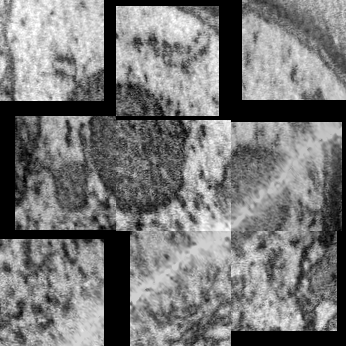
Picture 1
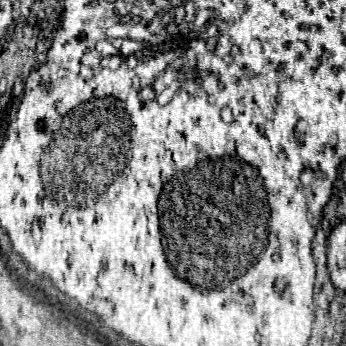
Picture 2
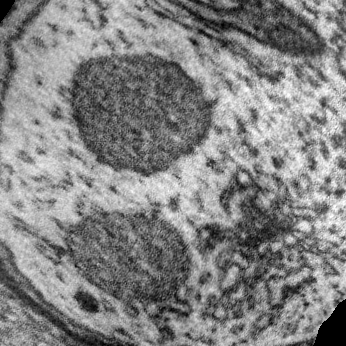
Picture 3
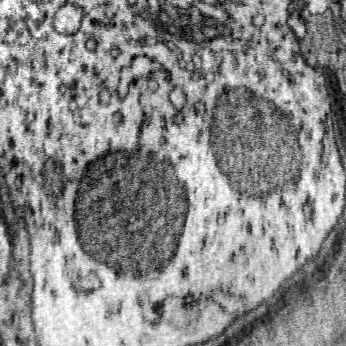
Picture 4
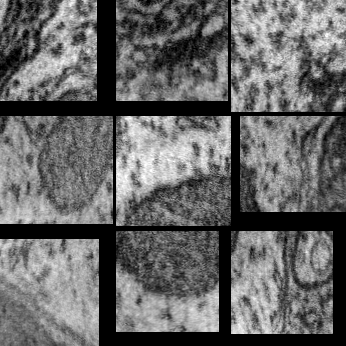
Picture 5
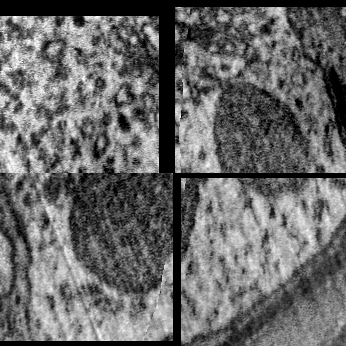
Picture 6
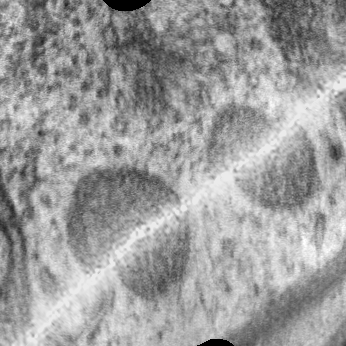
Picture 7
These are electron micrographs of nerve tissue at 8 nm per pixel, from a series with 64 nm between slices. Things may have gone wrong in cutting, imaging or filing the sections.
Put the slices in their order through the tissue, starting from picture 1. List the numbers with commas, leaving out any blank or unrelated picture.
1, 4, 6, 2, 7, 3, 5

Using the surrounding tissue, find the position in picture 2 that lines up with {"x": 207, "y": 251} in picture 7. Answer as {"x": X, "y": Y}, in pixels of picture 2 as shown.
{"x": 138, "y": 257}

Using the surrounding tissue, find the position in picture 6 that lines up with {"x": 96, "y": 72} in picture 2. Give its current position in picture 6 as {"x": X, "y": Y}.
{"x": 252, "y": 66}

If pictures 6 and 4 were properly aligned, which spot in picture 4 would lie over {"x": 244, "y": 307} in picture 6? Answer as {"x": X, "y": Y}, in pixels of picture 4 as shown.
{"x": 235, "y": 316}

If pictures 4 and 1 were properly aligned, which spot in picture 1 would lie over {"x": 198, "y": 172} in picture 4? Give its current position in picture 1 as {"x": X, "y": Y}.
{"x": 203, "y": 170}

